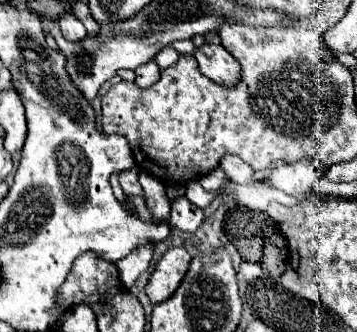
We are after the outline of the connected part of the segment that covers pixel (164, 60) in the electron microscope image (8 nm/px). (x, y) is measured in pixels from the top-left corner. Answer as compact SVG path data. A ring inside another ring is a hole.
M166 46L164 50L160 50L160 54L156 54L154 60L156 60L156 64L160 64L160 68L168 68L174 62L178 62L178 58L180 58L180 52L174 50L172 46Z

